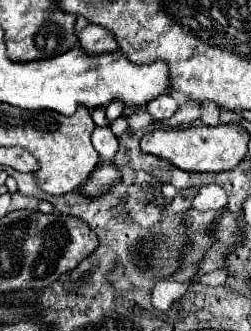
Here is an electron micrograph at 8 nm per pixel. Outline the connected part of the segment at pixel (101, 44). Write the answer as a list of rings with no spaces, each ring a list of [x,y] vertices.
[[[77,17],[75,35],[79,39],[81,49],[87,55],[103,55],[103,53],[115,53],[115,51],[119,51],[119,45],[115,43],[113,35],[107,29],[99,27],[99,25],[91,23],[91,21],[87,21],[85,17]]]

